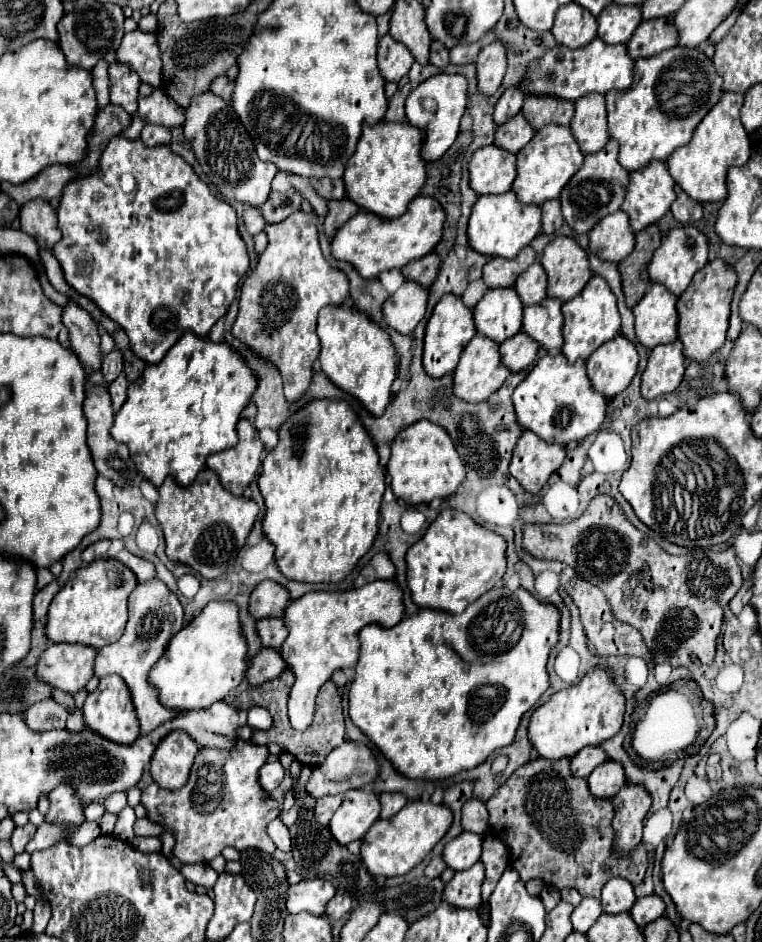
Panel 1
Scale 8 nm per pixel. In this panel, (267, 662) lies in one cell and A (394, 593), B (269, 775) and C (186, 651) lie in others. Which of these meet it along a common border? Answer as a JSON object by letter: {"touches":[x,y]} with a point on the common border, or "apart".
{"A":{"touches":[282,659]},"B":"apart","C":{"touches":[247,669]}}

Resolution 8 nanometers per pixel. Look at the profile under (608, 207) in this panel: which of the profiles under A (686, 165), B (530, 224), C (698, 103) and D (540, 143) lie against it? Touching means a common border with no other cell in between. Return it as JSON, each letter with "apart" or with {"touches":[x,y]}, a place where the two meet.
{"A":"apart","B":"apart","C":{"touches":[618,154]},"D":{"touches":[571,177]}}

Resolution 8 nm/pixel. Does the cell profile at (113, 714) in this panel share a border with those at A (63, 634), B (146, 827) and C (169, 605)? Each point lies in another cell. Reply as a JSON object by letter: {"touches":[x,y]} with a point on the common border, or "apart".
{"A":"apart","B":"apart","C":{"touches":[130,697]}}

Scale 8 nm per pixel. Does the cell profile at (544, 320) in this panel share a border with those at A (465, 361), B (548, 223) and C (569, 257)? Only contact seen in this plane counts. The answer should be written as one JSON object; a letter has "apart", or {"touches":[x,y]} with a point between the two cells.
{"A":"apart","B":"apart","C":{"touches":[554,298]}}

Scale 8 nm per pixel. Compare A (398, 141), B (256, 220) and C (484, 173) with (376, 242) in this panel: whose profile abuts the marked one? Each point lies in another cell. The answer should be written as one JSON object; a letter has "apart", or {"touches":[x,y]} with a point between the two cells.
{"A":{"touches":[389,218]},"B":"apart","C":"apart"}

